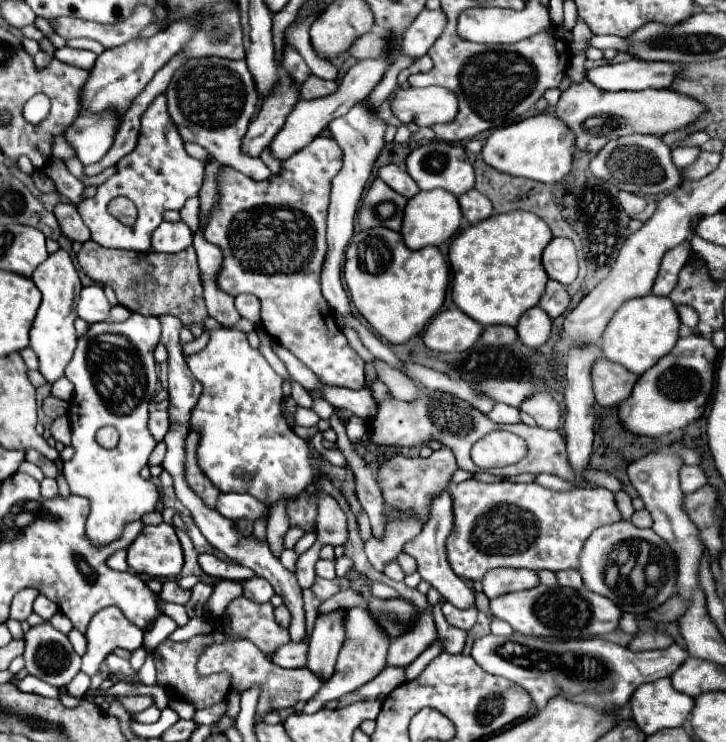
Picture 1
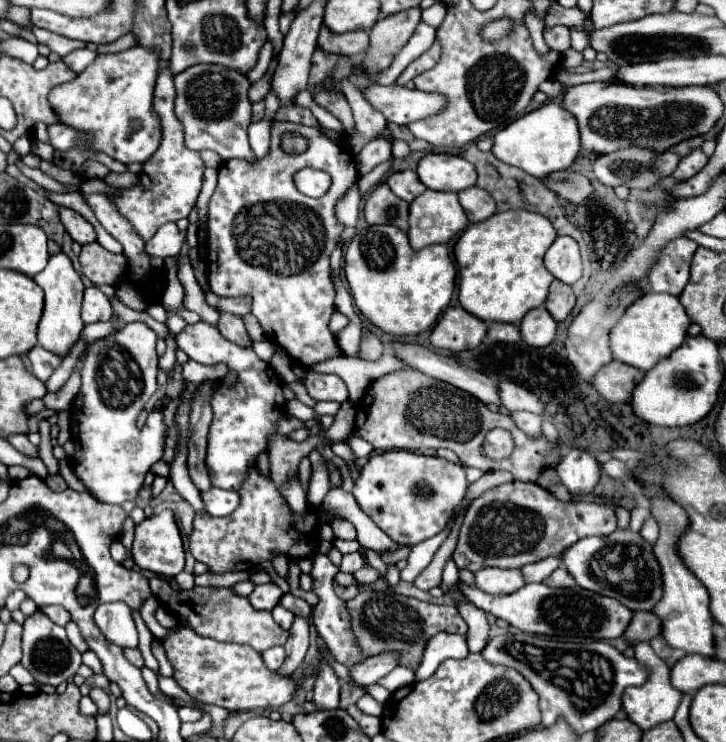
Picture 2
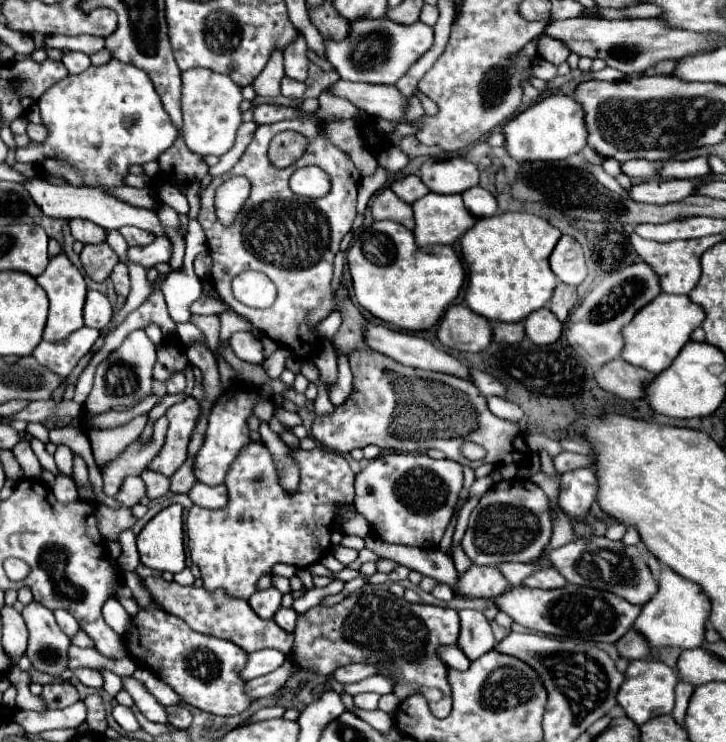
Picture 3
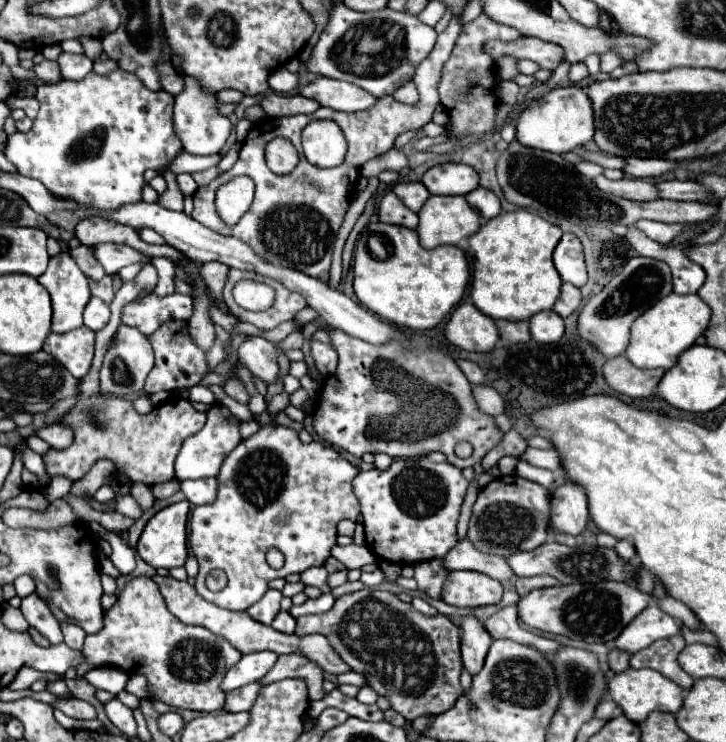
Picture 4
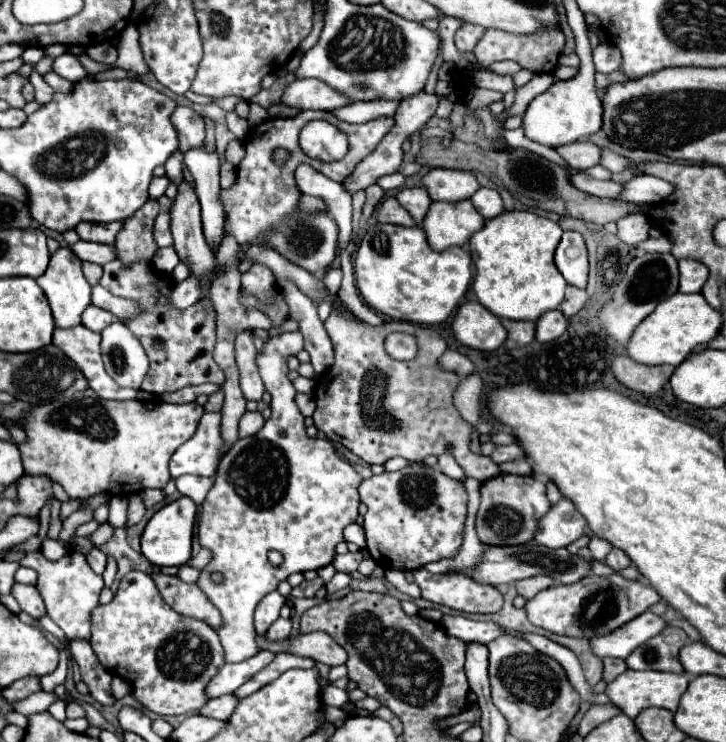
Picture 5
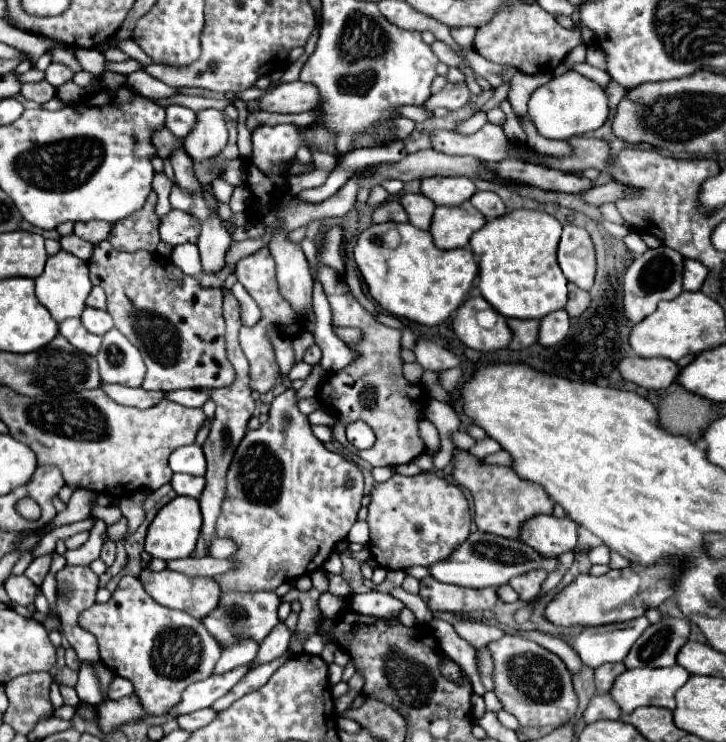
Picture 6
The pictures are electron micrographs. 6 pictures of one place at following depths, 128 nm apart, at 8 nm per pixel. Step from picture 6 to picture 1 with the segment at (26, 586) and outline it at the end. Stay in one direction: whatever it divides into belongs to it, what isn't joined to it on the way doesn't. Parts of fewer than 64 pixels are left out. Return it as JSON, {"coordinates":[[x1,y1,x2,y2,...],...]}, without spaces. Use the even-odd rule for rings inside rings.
{"coordinates":[[42,622,38,626,32,626,24,634,24,644,26,644,26,650,22,656,26,660,28,674,32,674,52,686,56,686,56,688,66,686,80,672,80,656,74,652,68,636,58,632,56,628,52,628,52,624]]}

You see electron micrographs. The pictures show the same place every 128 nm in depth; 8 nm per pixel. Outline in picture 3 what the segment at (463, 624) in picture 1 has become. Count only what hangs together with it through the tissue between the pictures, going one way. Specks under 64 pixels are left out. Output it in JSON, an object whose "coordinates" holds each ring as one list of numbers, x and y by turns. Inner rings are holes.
{"coordinates":[[362,588,334,606,316,606,306,614,300,614,294,630,292,656,296,656,296,668,314,672,318,676,330,676,336,668,350,662,372,664,378,674,390,676,394,680,392,692,400,702,404,702,406,696,422,694,434,714,448,714,452,708,452,690,448,684,448,666,438,658,438,648,454,646,458,640,458,632,460,620,456,610,428,604,410,604,404,598,396,598,388,590]]}

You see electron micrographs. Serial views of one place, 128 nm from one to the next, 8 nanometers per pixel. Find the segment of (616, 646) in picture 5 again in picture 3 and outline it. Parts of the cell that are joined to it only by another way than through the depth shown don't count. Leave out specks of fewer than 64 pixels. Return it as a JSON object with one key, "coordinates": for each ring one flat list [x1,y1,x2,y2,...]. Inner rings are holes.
{"coordinates":[[664,568,658,578,656,596,642,606,642,612,632,628,640,632,644,640,648,640,648,646,682,646,682,650,698,648,704,640,704,622,708,618,708,610,710,600,694,582,688,582,670,568]]}

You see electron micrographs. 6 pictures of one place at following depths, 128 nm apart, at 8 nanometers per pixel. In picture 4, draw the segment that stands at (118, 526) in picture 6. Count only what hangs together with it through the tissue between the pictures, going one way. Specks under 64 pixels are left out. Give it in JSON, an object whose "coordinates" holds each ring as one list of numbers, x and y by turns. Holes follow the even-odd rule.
{"coordinates":[[132,484,130,496,138,502,138,506,142,508,142,512,146,512,146,510,154,504,152,490,150,490,150,486,146,486,146,484]]}

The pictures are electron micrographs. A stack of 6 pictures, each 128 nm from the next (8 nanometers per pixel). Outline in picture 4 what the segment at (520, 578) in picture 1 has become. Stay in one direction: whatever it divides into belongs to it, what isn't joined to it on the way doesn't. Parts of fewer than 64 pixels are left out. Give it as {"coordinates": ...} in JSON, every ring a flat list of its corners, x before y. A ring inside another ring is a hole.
{"coordinates":[[450,572,440,598,460,608,490,606,502,600,502,584,478,572]]}

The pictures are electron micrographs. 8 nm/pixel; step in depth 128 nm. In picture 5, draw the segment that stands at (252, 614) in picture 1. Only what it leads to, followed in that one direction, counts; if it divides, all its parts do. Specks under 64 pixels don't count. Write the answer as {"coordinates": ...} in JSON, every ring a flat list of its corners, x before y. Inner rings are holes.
{"coordinates":[[152,572,152,580,156,582,156,588,162,596,162,600,176,610,178,614,196,618,206,622,212,628,220,628,222,616,218,608,200,592,198,584,186,584,178,576,166,576,162,572],[324,632,300,634,294,640,282,640,282,642,268,642,264,636,258,636,258,644,262,650,272,650,274,654,292,652,304,658,312,658,314,662,320,662,326,666,346,664,346,658,348,658,346,652]]}

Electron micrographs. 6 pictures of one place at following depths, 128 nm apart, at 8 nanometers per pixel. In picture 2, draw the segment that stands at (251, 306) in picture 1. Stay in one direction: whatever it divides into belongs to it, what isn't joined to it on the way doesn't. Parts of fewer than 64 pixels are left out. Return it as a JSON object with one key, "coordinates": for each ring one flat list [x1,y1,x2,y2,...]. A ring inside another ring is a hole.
{"coordinates":[[204,290,204,298,218,312,230,312,238,316,244,316,250,312,250,298,224,298,224,296,212,294,212,290]]}

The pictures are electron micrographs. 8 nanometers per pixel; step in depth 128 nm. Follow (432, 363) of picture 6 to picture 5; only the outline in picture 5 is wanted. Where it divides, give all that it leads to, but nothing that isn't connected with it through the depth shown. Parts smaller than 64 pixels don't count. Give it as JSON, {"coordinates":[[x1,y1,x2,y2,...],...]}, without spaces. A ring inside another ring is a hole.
{"coordinates":[[446,350,444,356,440,356,438,364,440,364,440,368,444,368,448,372,456,372,458,376,468,376,474,372,474,364,456,350]]}

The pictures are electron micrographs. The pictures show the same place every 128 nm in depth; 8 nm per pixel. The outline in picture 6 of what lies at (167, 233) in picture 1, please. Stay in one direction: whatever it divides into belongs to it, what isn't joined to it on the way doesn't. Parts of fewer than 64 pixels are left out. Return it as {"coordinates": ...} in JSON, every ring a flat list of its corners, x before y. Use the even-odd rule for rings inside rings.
{"coordinates":[[72,234,72,236,62,236,58,242,60,242,62,250,78,256,80,260,88,260,88,258,92,256,92,248,94,248,94,246,92,246,90,242,86,242,86,240,74,236,74,234]]}

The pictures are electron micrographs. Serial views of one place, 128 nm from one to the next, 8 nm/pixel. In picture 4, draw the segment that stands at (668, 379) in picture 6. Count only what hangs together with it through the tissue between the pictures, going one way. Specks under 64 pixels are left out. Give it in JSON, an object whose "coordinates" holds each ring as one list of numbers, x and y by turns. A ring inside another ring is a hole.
{"coordinates":[[626,356,610,358,604,364,606,382,620,394,628,394,632,398,652,396,660,378,664,376,662,368,656,370,640,370]]}

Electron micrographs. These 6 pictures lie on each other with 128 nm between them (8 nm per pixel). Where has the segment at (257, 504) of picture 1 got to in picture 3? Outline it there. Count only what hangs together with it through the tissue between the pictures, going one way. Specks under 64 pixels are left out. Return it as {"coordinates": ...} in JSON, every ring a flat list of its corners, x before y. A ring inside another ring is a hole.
{"coordinates":[[196,482,196,484,190,488,188,496,190,496,190,500,192,500,196,506,210,508,210,510,224,508,226,502,228,502,228,492,226,492,226,486,224,486,224,484,208,486,208,484]]}

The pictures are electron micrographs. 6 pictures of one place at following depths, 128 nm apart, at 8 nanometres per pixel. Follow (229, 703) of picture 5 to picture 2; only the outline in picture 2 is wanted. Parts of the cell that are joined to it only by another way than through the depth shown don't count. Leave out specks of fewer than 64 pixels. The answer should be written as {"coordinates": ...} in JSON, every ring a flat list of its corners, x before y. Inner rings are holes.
{"coordinates":[[300,616,294,618,294,624,290,628,290,638,284,646,286,660,276,672,284,672,284,676,292,676,294,670,302,664,306,650,308,650,308,622]]}

